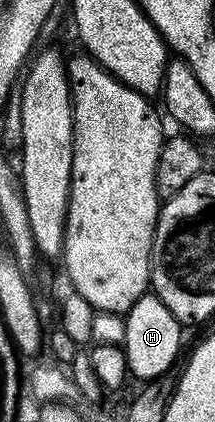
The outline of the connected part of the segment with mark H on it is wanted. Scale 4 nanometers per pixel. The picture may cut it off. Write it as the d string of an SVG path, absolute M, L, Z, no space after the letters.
M153 292L142 294L140 300L136 300L136 304L132 304L132 308L126 311L124 321L124 334L120 345L126 353L127 371L133 377L135 374L142 378L143 383L167 377L182 350L183 323L178 322L172 312L168 312L164 300L160 300Z

